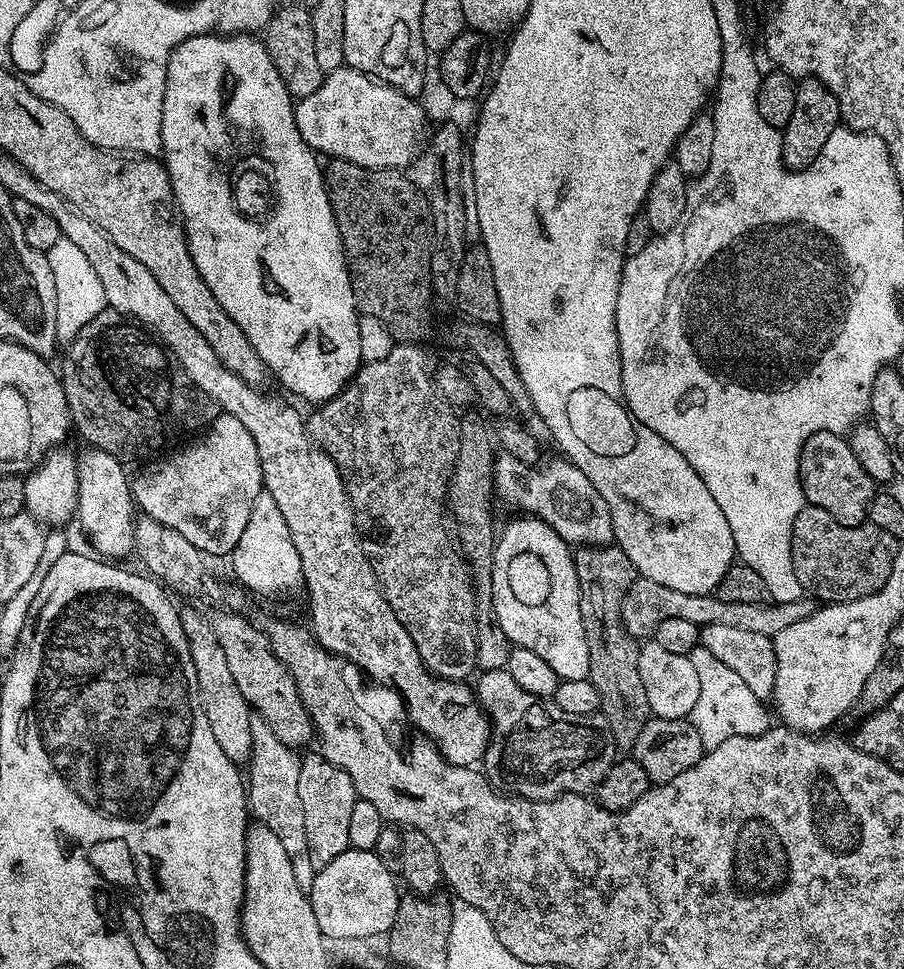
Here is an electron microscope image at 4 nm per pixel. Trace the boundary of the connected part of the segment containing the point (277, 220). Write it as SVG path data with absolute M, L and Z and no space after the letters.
M205 34L203 36L191 36L177 43L176 49L170 54L168 65L166 66L166 94L162 98L162 163L164 167L168 169L170 186L174 190L174 198L176 199L176 209L180 211L180 218L184 225L184 233L188 236L190 258L194 258L194 266L198 266L198 274L204 279L206 286L210 286L210 294L214 294L214 298L218 298L218 306L222 306L222 310L226 310L226 314L230 314L230 318L234 318L234 322L238 322L238 330L242 330L242 334L246 334L250 346L254 346L258 358L262 358L265 369L267 369L271 375L272 372L276 375L277 382L280 383L286 391L293 392L294 395L301 396L304 400L309 400L312 406L319 406L323 404L325 400L337 396L339 392L348 385L348 381L356 375L356 371L360 369L362 363L360 351L358 350L358 322L360 321L360 316L358 315L354 290L350 282L348 263L344 261L344 247L340 241L338 226L334 222L334 214L330 206L328 191L324 185L322 164L321 161L318 162L316 160L319 160L317 153L313 152L311 146L304 141L302 134L298 134L294 98L286 90L286 82L282 82L282 78L270 58L268 48L264 45L263 39L257 38L252 34Z

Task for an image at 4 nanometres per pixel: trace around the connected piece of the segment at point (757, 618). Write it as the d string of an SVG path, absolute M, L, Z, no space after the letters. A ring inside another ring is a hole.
M643 578L633 579L630 590L622 602L622 622L624 629L633 638L648 638L655 633L658 622L662 618L687 618L701 626L738 626L738 630L750 630L754 634L766 634L774 637L778 630L786 630L786 626L794 626L802 618L814 611L811 599L795 600L794 602L722 602L715 594L681 594L678 590L670 590L670 586L661 586L659 582L650 582ZM776 603L776 604L772 604ZM812 603L812 604L811 604Z

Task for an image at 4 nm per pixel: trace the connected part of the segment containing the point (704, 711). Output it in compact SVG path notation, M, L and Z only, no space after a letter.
M698 646L690 654L694 670L698 675L698 702L694 702L691 714L694 730L698 730L698 738L702 738L705 749L717 748L726 742L726 738L739 736L757 736L770 727L765 701L754 698L754 694L742 682L742 677L734 674L730 666L726 666L710 650Z

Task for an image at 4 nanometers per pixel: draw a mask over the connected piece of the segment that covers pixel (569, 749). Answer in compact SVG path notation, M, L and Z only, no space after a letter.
M503 668L481 671L479 676L474 695L490 721L486 775L493 785L526 800L588 794L599 786L618 756L604 715L566 714L556 703L526 694Z

